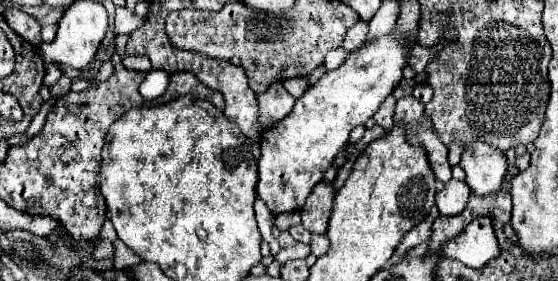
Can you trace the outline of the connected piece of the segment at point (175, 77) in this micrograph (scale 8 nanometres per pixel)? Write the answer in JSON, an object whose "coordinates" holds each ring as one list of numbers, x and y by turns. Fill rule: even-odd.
{"coordinates":[[181,70,181,72,173,72,169,76,169,86,165,90,165,94,161,98,155,100,155,104,165,104,171,102,175,98,181,96,193,96,193,98,201,98,201,100,209,100,217,110,223,110,225,102,223,102,223,94,203,86,191,72]]}

